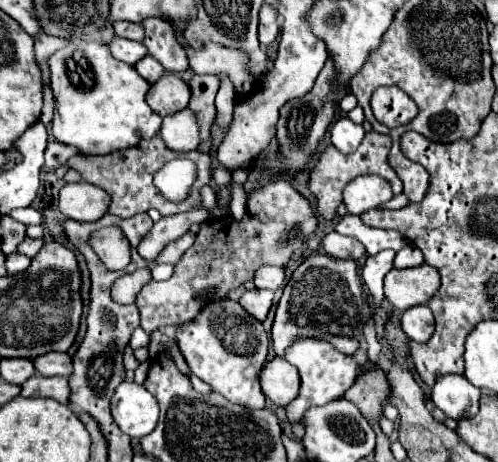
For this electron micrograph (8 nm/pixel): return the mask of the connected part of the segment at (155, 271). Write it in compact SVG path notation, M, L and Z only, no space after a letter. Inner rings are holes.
M156 264L151 269L152 279L156 281L168 280L174 272L174 266L171 264Z

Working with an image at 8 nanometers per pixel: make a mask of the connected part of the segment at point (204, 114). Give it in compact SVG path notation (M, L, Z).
M194 75L190 79L190 87L192 87L192 97L190 97L188 109L198 119L200 141L210 141L212 123L214 123L214 117L216 117L214 97L218 93L220 81L214 75Z

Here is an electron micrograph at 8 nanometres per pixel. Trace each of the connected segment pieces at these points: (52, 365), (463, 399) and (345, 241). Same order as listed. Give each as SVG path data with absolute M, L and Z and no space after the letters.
M50 351L44 353L40 357L34 359L34 367L38 373L46 375L46 377L68 377L72 371L72 357L68 353L58 353L58 351Z
M440 375L432 387L432 401L446 417L460 419L478 413L480 391L466 381L464 375Z
M330 231L322 237L322 247L330 257L336 257L336 259L354 259L354 261L358 261L360 257L366 255L364 245L356 237L340 235L336 231Z

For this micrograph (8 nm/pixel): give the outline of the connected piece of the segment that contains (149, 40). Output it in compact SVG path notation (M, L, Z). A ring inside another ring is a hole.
M150 17L142 23L142 27L146 29L144 45L146 45L148 53L156 61L160 61L166 71L180 73L180 71L188 69L186 53L174 39L174 31L172 31L170 23L166 23L164 19L158 19L158 17Z

